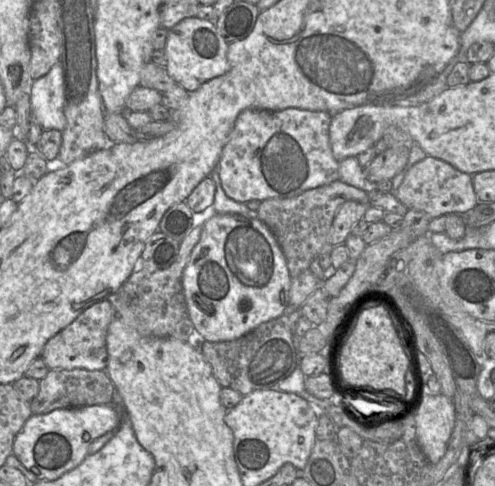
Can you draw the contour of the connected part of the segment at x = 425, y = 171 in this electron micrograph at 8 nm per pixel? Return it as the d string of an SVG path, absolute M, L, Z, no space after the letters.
M431 156L415 163L407 171L394 196L408 209L426 212L432 218L453 213L465 214L479 203L471 175Z

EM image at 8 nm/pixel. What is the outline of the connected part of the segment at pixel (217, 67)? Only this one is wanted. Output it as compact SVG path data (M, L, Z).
M188 17L168 30L164 53L166 70L187 92L197 90L203 83L230 70L227 59L229 43L219 34L214 21Z

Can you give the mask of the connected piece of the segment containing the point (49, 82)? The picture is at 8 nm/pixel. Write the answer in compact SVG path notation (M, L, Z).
M59 60L44 76L34 80L29 89L33 120L43 130L63 131L66 125L64 114L64 75Z

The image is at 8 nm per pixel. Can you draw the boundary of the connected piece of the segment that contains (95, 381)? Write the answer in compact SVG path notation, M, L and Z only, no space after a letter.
M49 370L46 376L39 380L39 385L38 394L30 402L32 414L45 414L62 408L109 405L115 393L115 387L104 370Z

